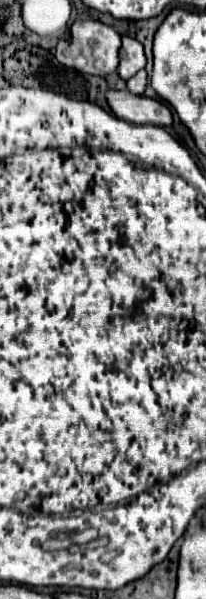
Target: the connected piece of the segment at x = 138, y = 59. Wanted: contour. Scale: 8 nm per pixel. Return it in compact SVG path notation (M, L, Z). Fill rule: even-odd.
M132 37L122 39L122 49L120 49L120 65L118 65L118 75L128 81L136 71L144 69L146 65L146 55L142 43L138 43Z

